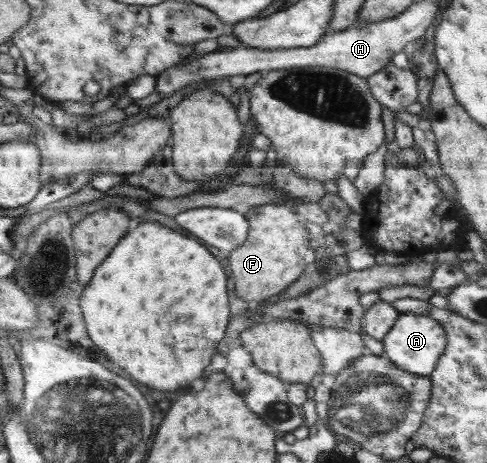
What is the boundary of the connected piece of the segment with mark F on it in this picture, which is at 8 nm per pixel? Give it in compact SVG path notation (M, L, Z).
M276 203L250 207L243 210L243 217L247 220L250 230L246 240L234 248L228 256L228 266L236 284L236 295L248 304L260 304L267 299L275 298L281 294L285 288L288 288L292 282L302 274L306 268L304 254L308 252L308 242L310 242L310 232L307 231L302 222L298 222L296 212L292 212L292 207L288 204L276 206Z

